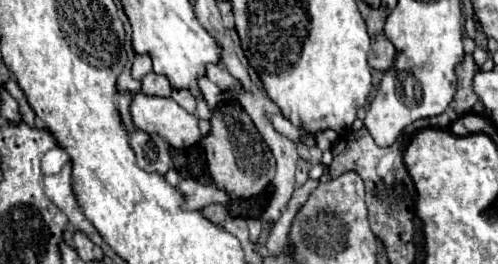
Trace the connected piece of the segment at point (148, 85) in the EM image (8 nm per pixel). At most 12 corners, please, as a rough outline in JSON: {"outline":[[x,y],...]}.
{"outline":[[149,72],[141,80],[143,94],[169,96],[165,76]]}

